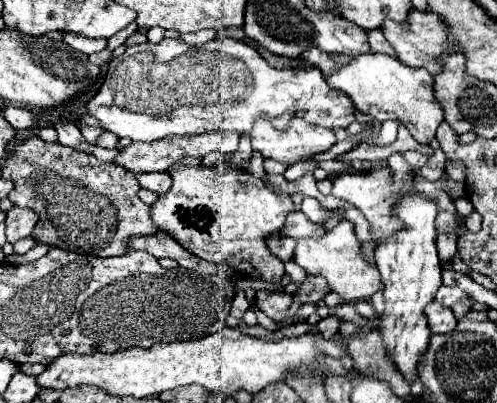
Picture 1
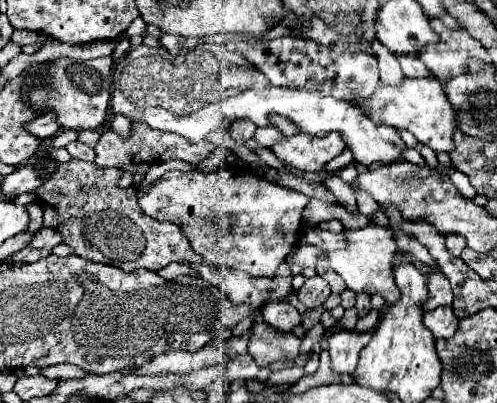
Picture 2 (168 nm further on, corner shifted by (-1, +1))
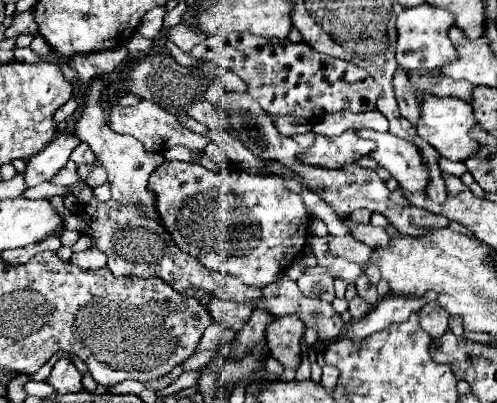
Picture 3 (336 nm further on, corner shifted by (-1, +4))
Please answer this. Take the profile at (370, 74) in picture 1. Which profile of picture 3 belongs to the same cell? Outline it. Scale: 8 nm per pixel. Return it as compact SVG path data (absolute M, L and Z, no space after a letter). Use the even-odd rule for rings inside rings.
M428 96L422 104L422 116L420 116L416 130L422 140L426 140L430 146L434 146L440 152L440 156L454 160L454 162L464 162L466 158L470 158L472 154L480 150L480 144L470 136L472 124L476 124L476 118L468 102L458 100L458 98Z

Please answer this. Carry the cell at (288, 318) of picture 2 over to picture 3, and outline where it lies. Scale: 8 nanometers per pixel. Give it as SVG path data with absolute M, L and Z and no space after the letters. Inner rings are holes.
M296 316L276 318L266 328L270 354L284 368L296 368L302 362L302 346L300 346L302 334L304 334L304 324Z

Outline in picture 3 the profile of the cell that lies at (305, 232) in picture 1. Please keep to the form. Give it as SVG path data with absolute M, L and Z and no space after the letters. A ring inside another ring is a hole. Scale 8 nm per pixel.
M332 236L330 238L330 252L334 256L342 256L350 262L356 262L358 266L364 268L366 262L370 260L372 248L352 236Z

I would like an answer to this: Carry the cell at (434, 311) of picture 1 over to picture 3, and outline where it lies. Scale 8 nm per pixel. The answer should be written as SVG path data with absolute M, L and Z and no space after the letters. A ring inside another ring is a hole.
M430 302L430 304L422 306L422 310L418 314L420 314L422 328L432 338L440 338L448 330L448 318L450 318L450 314L438 302Z

